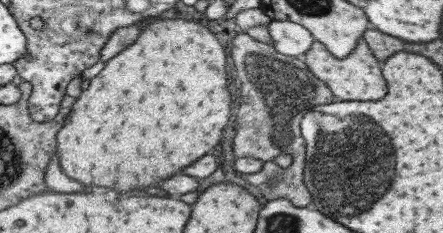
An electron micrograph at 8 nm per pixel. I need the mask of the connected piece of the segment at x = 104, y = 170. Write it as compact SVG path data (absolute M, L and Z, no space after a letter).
M163 19L147 25L143 37L125 53L119 53L97 75L74 104L73 111L57 137L61 167L83 183L119 189L121 195L135 189L159 187L161 181L181 173L205 157L223 139L223 129L233 115L233 99L227 89L227 53L208 27L195 20Z

